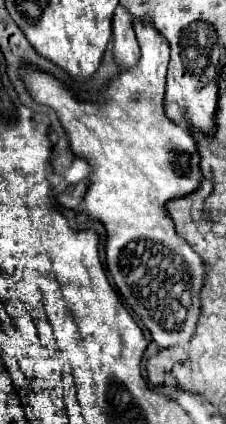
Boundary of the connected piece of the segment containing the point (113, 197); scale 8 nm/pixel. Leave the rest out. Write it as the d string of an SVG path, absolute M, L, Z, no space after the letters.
M134 23L134 31L140 43L140 61L112 77L104 91L104 103L82 101L72 91L68 91L54 75L46 73L36 65L20 65L20 79L24 81L32 99L40 105L52 107L66 131L70 149L74 157L84 159L92 173L90 185L86 189L84 201L78 209L78 221L96 219L106 229L106 265L108 271L128 301L132 311L140 317L140 321L148 327L154 341L160 347L172 345L188 345L196 331L196 323L200 317L200 289L204 283L204 263L192 247L176 235L172 219L168 217L166 203L172 197L184 197L184 193L192 193L200 185L200 157L196 151L196 141L192 133L176 125L164 115L164 85L166 85L166 69L168 69L168 43L152 25Z

